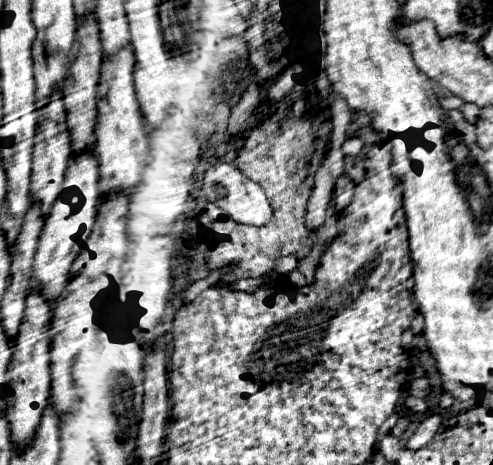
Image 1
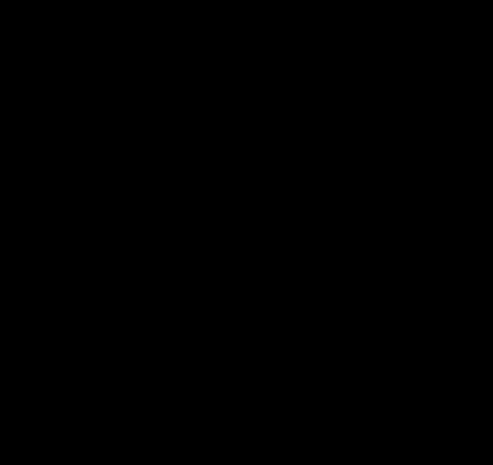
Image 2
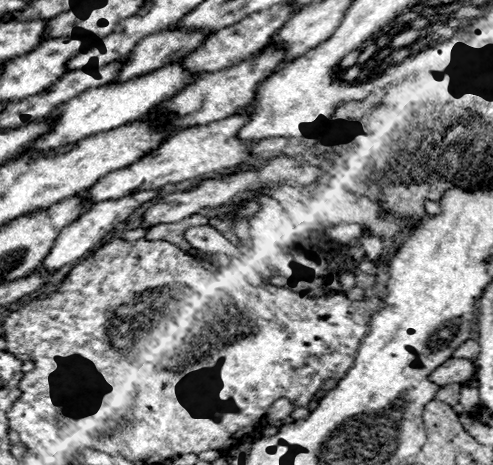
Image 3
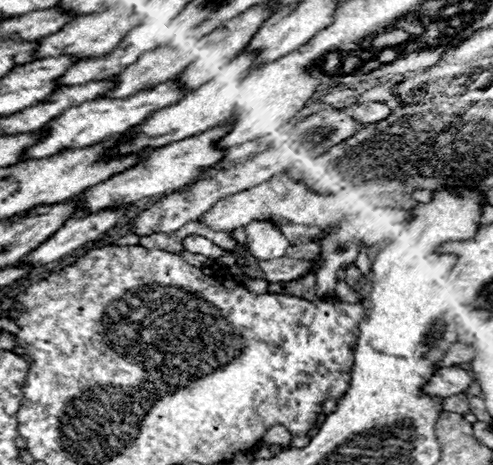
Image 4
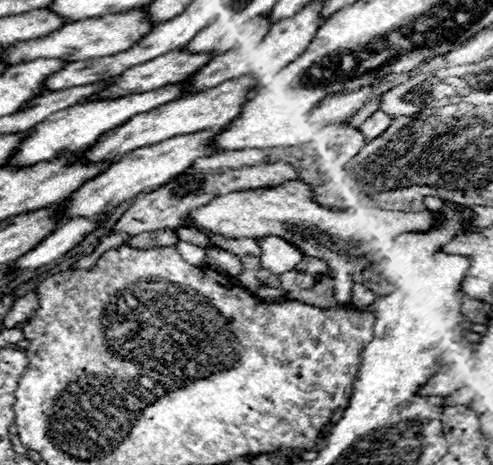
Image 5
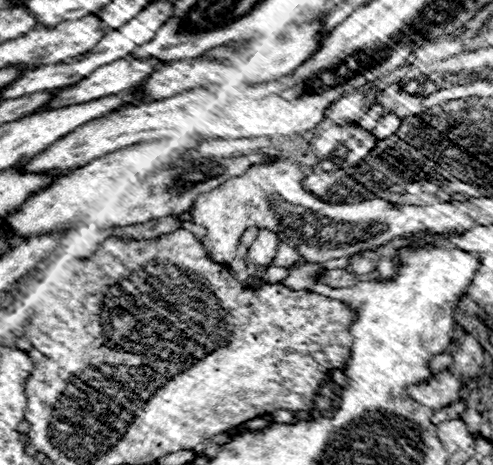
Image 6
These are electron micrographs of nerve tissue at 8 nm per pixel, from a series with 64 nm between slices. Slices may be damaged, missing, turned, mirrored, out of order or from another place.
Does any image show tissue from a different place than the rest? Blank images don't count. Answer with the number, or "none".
none

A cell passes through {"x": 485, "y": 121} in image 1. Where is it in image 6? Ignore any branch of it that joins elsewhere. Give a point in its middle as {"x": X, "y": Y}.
{"x": 443, "y": 390}

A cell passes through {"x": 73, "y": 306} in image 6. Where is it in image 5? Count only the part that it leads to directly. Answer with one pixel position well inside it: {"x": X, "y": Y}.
{"x": 146, "y": 362}

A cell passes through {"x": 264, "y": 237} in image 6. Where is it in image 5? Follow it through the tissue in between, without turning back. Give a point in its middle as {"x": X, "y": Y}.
{"x": 280, "y": 257}

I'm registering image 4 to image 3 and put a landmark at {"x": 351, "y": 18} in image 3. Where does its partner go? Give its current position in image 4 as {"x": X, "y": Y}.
{"x": 349, "y": 11}

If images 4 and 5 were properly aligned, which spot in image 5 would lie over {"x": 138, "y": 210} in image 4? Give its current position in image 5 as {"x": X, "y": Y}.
{"x": 137, "y": 201}

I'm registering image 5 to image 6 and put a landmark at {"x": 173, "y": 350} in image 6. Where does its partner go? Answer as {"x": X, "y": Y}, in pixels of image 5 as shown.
{"x": 170, "y": 364}

